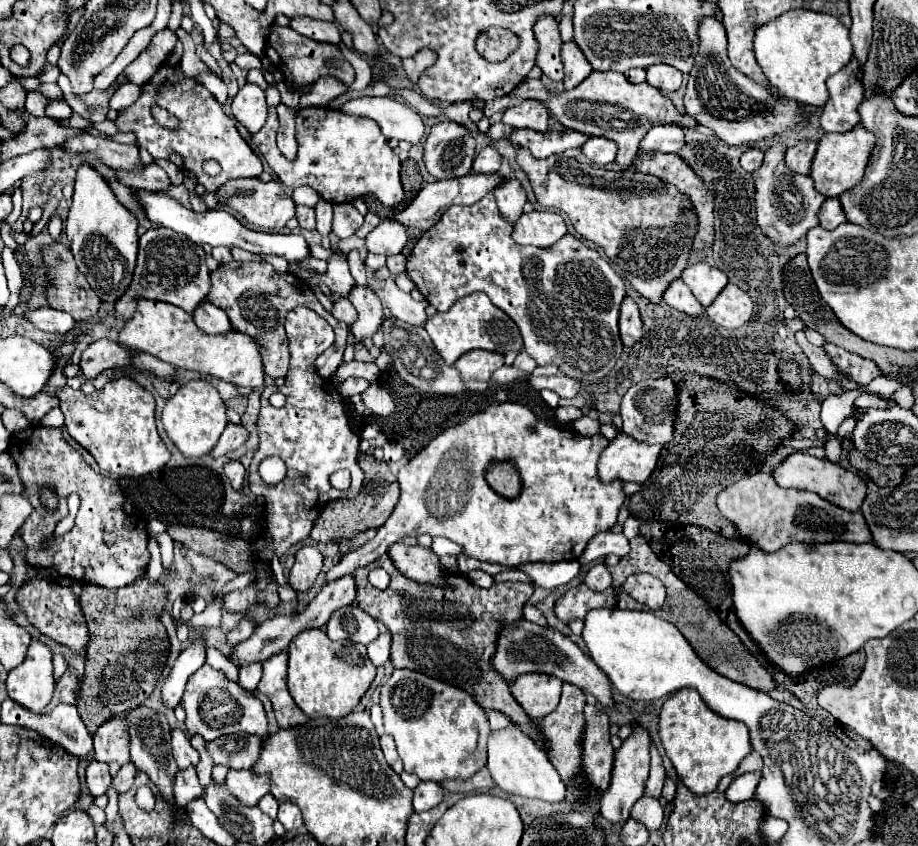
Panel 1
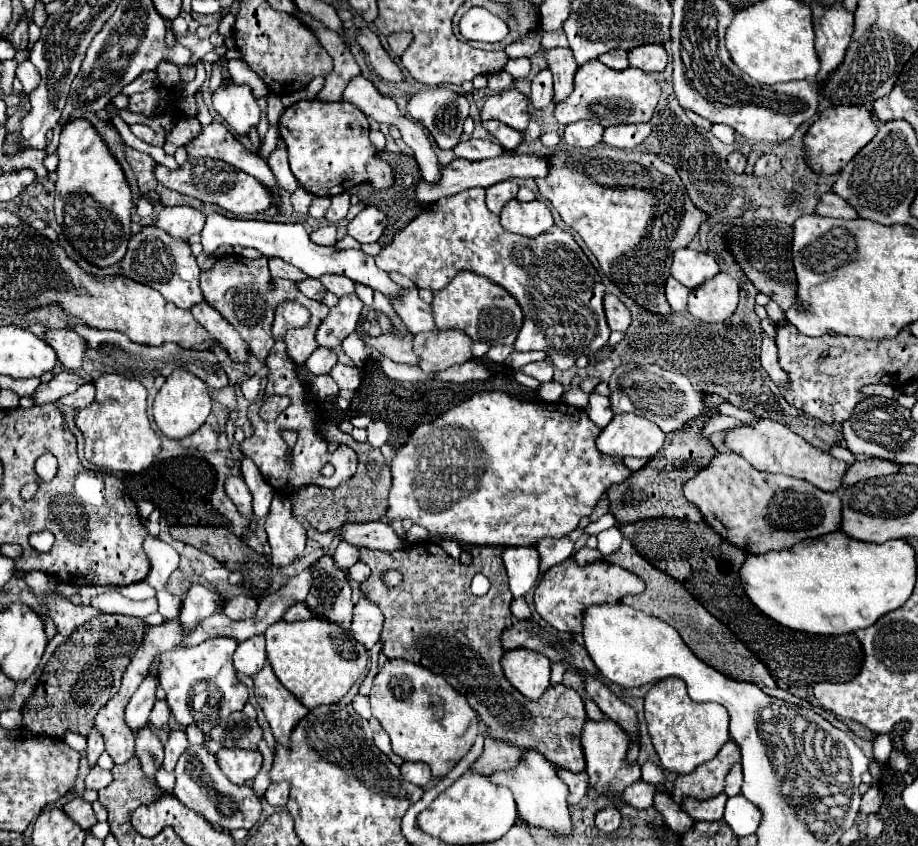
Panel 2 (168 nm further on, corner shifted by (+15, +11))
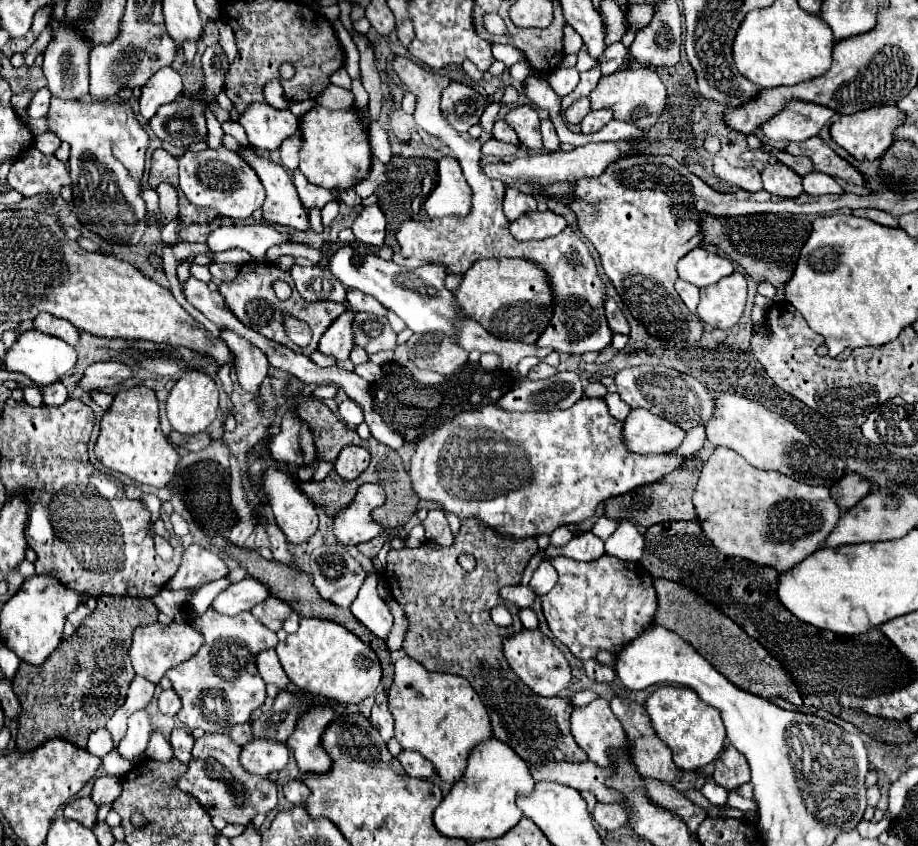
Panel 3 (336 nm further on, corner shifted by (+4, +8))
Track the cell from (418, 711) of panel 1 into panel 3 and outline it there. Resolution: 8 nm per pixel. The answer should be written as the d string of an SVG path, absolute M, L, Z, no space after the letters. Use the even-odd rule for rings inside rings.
M409 656L395 662L395 678L387 700L395 718L395 738L403 750L413 750L427 758L443 782L455 784L465 772L469 754L493 738L487 710L467 680L429 672Z

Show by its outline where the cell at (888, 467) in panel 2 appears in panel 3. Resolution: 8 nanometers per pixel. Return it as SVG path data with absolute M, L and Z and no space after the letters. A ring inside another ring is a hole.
M851 472L847 476L843 476L843 480L839 480L839 484L835 484L831 488L831 496L835 498L835 502L839 504L841 510L849 510L853 508L863 496L867 496L873 488L873 482L857 472Z

